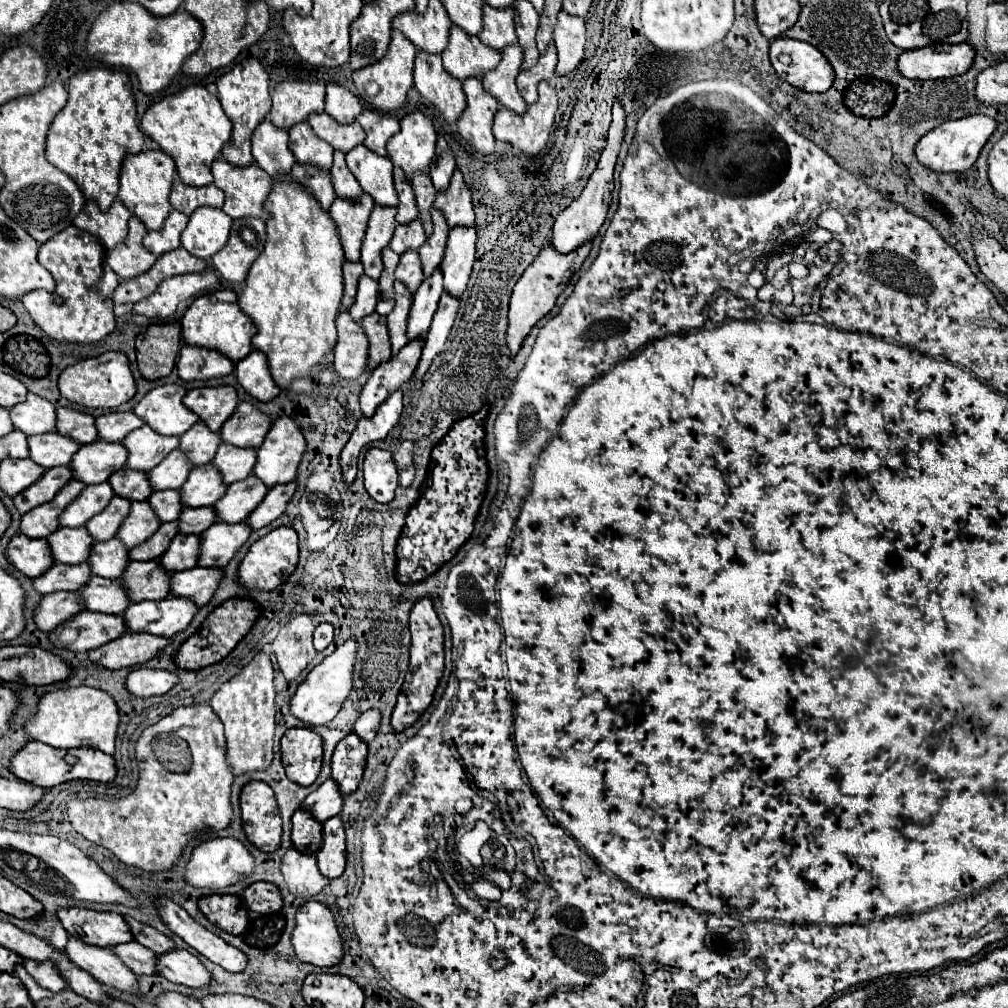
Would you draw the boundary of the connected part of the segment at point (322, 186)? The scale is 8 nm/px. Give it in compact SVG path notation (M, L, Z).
M296 163L290 171L290 177L296 179L300 185L308 187L314 197L320 201L322 209L328 211L334 197L334 187L330 185L330 173L326 169L318 169L318 165L302 165Z

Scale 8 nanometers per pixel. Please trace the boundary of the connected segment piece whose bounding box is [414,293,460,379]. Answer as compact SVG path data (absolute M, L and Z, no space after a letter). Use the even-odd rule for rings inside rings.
M442 293L440 303L438 303L438 311L436 311L434 321L430 325L430 333L426 335L426 345L422 349L422 357L420 357L418 369L414 373L414 379L422 379L422 375L428 371L432 359L438 353L444 351L444 343L446 343L448 333L450 333L450 329L454 325L458 305L460 305L458 297L450 297L450 293Z

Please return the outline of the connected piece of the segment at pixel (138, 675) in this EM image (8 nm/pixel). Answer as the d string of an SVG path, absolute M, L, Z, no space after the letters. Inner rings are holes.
M136 669L128 675L126 687L136 697L152 697L168 693L178 681L178 675L166 669Z

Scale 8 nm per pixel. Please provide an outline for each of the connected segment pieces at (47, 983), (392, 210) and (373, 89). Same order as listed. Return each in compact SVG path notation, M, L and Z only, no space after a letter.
M26 959L24 967L42 987L46 987L54 993L64 991L68 987L64 977L58 973L58 969L54 969L54 965L50 965L50 961L30 961L30 959Z
M374 205L374 213L370 213L360 263L364 265L364 273L372 279L378 279L382 273L382 249L390 243L396 221L396 207L380 207Z
M392 31L392 41L390 41L390 47L388 47L388 53L380 61L376 61L372 65L366 65L366 67L352 73L352 79L354 79L356 87L363 91L363 93L358 92L358 94L382 113L392 113L394 109L400 109L406 101L408 89L412 87L412 69L414 69L412 65L414 65L416 51L418 49L414 49L414 45L410 45L410 41L406 41L406 37L402 37L402 33Z

